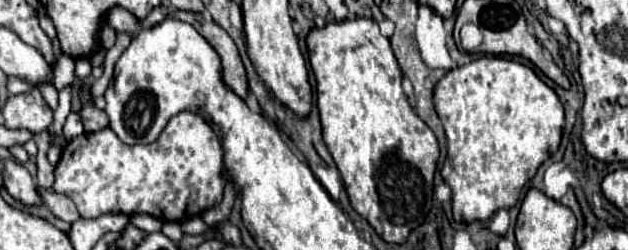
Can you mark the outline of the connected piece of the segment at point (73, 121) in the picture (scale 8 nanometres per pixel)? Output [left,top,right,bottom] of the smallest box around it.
[62,111,84,141]

